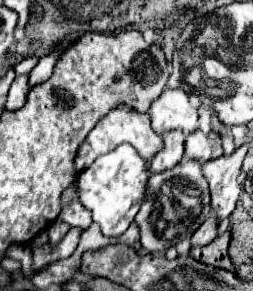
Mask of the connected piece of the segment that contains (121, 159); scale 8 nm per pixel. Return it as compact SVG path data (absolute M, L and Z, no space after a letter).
M121 144L113 152L97 158L89 168L85 168L77 176L77 194L81 206L91 212L93 222L99 224L103 236L121 236L129 224L133 222L135 214L139 212L145 186L149 178L149 164L137 154L131 144Z

